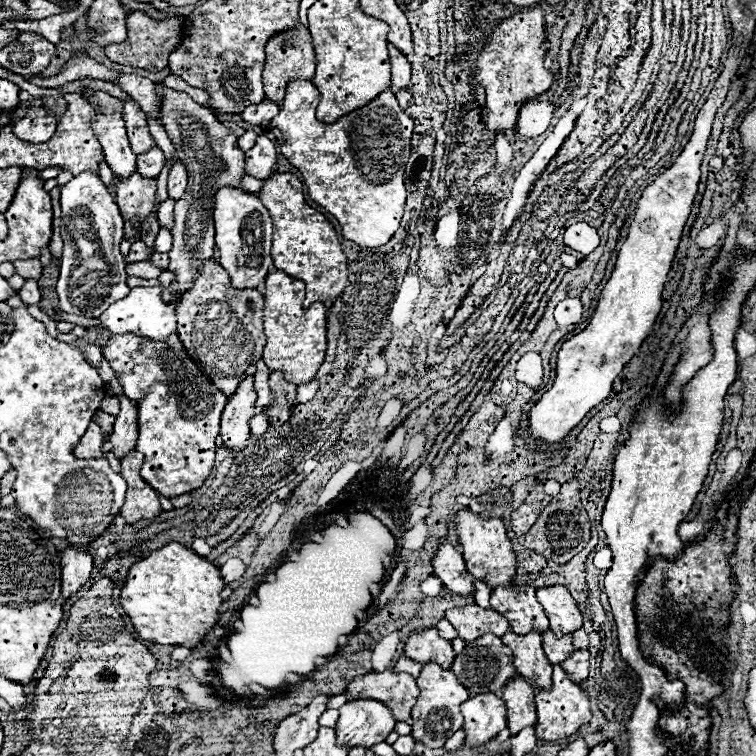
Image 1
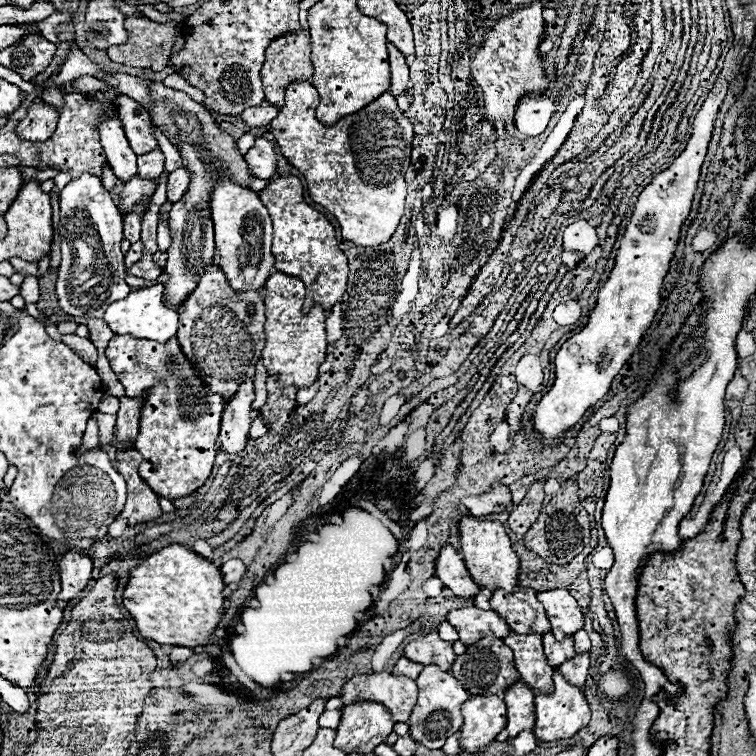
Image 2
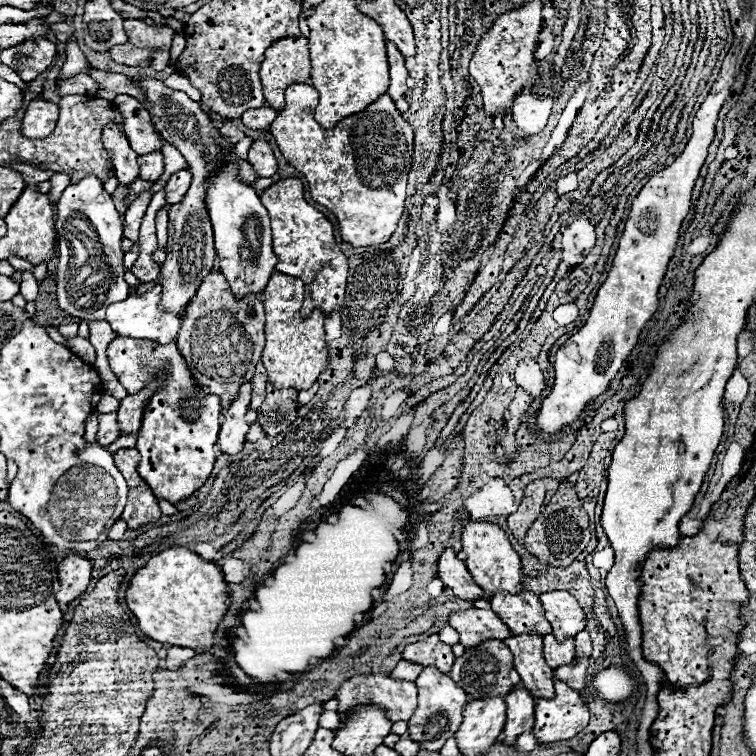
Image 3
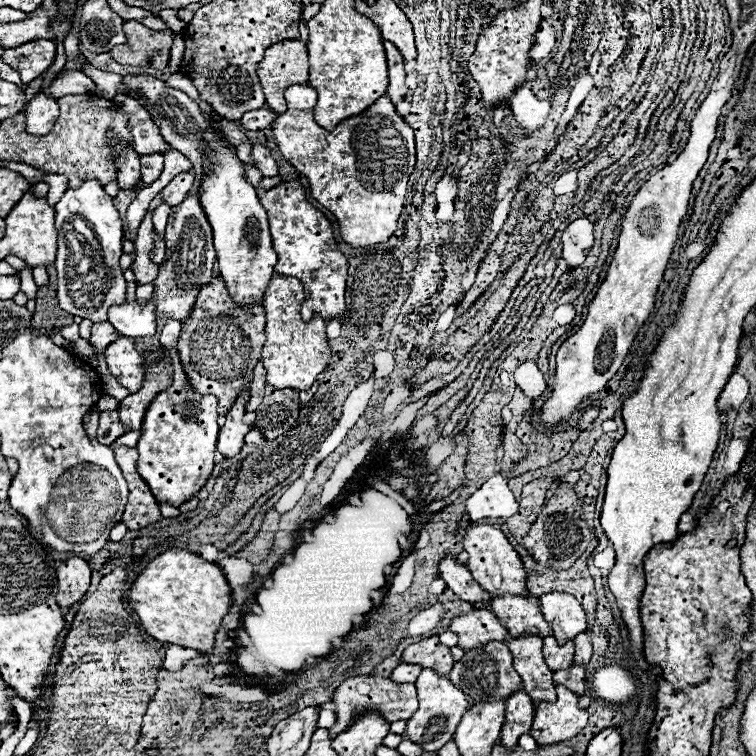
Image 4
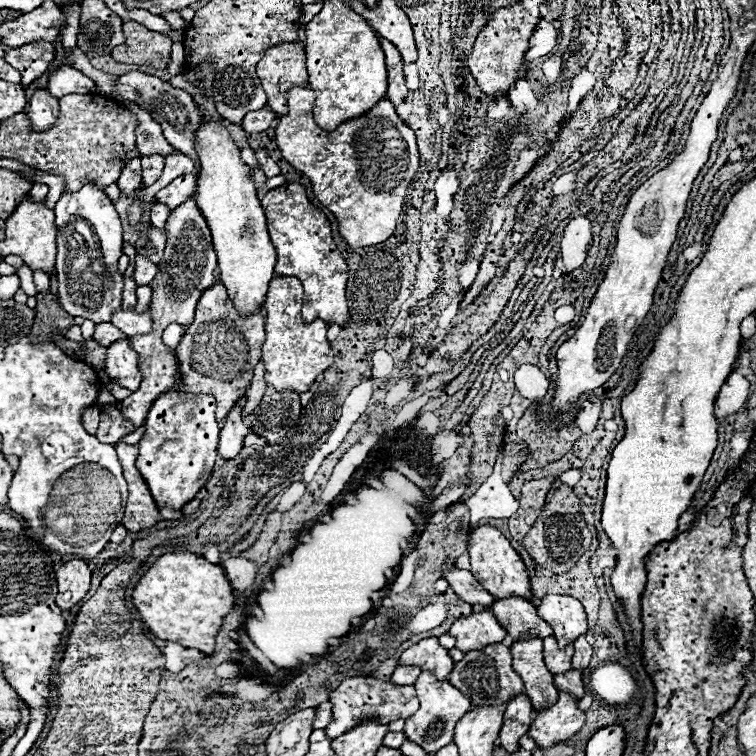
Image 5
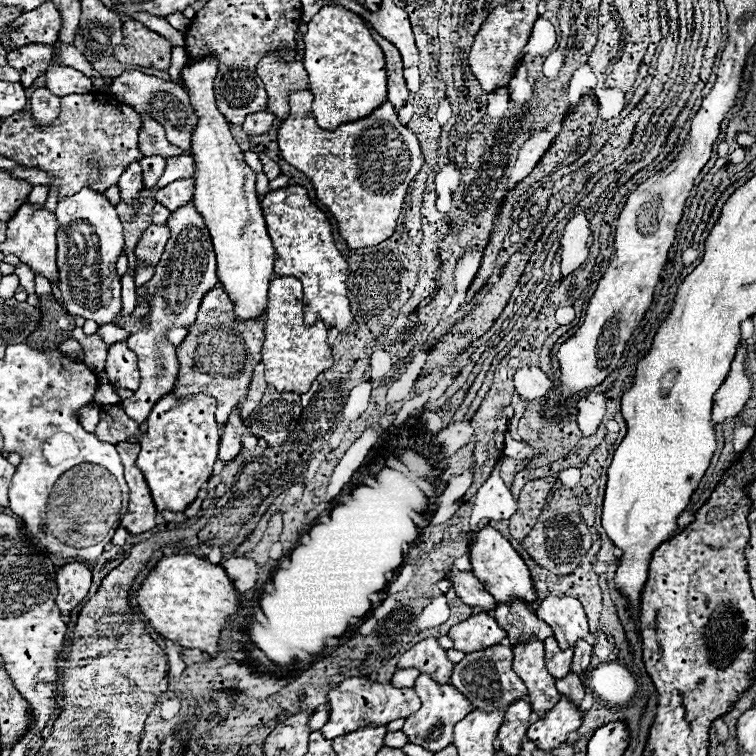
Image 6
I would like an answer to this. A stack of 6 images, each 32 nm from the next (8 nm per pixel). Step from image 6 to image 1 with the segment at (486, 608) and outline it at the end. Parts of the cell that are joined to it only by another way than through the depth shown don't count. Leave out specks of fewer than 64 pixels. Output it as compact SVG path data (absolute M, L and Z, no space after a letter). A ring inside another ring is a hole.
M442 542L432 560L432 566L434 566L434 574L454 594L458 594L458 596L474 594L472 576L468 574L462 554L456 550L456 546L452 546L450 542Z

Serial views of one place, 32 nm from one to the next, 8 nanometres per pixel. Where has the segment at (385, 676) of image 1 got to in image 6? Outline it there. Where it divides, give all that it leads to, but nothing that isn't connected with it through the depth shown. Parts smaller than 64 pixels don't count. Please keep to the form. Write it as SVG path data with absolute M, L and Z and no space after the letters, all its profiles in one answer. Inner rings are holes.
M346 678L328 694L330 716L328 722L320 728L322 736L332 740L334 736L342 736L342 732L354 732L358 728L366 728L370 724L388 724L398 718L406 718L420 708L420 698L414 688L394 688L392 684L372 682L370 678Z

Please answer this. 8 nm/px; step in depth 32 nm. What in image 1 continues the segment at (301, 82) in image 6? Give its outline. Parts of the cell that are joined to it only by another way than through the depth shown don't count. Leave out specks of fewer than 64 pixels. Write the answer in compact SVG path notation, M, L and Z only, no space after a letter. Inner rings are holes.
M298 24L298 28L294 28L294 30L286 30L286 32L280 32L278 36L272 36L270 42L266 44L266 62L264 62L264 70L262 70L266 98L272 100L274 104L282 104L288 82L298 80L298 78L312 80L314 68L316 68L314 48L312 48L312 38L310 38L308 28Z

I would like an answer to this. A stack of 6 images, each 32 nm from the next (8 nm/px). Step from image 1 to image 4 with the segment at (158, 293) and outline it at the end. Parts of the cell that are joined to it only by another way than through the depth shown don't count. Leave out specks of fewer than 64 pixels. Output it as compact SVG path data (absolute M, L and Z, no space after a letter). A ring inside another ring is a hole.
M152 298L140 306L138 300L130 304L120 304L110 308L108 322L122 334L130 338L138 336L154 336L156 334L156 314ZM168 320L166 326L162 328L160 344L162 346L176 346L178 338L180 338L180 332L182 332L182 324L178 320Z

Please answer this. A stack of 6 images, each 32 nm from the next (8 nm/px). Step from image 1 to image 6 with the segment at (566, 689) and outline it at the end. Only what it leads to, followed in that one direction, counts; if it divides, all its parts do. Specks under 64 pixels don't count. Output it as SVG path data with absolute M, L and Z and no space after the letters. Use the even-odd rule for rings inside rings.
M560 698L560 702L546 714L546 718L536 720L528 728L528 738L536 744L536 748L550 752L564 744L572 732L576 732L582 724L584 712L574 708L568 698Z

